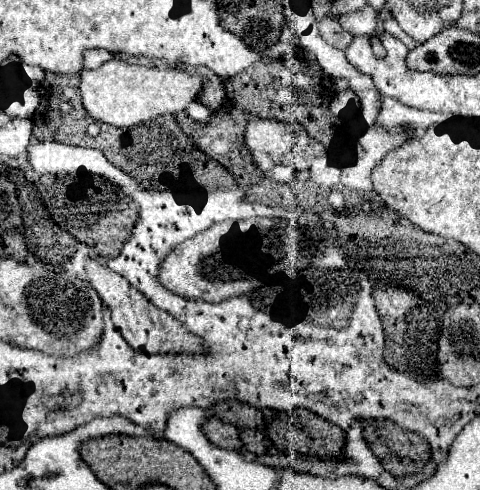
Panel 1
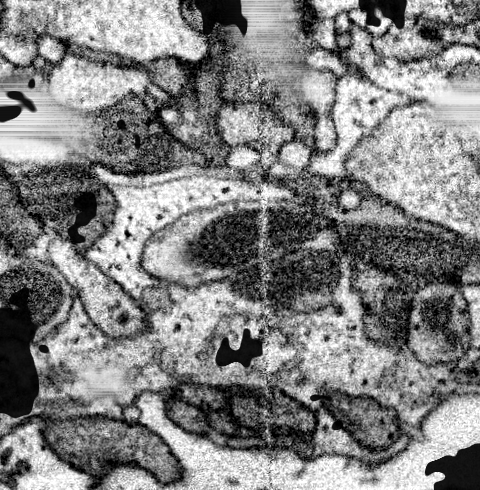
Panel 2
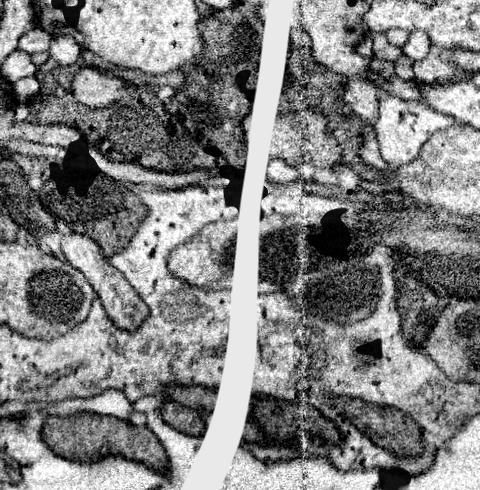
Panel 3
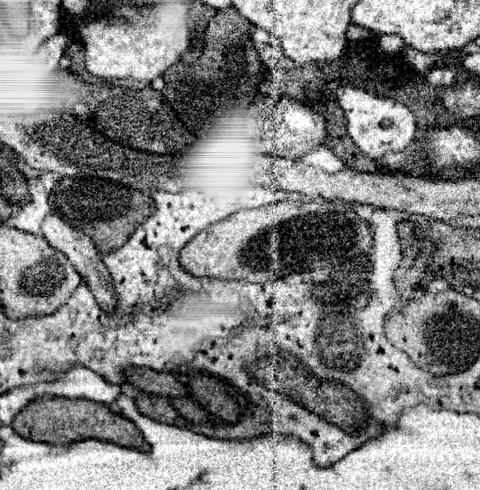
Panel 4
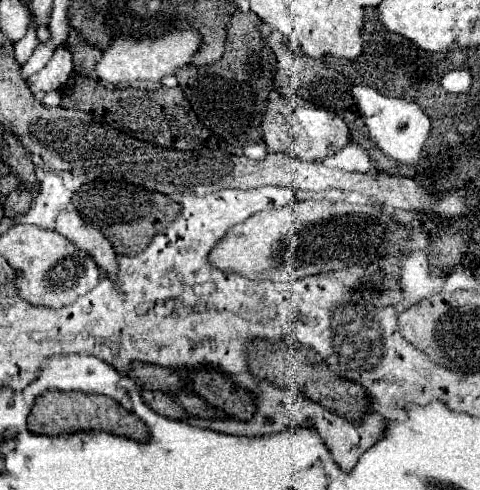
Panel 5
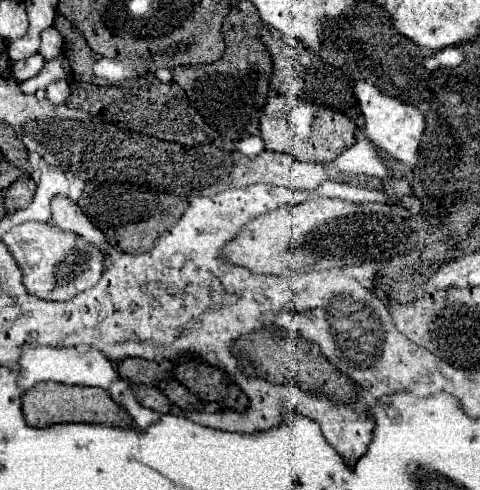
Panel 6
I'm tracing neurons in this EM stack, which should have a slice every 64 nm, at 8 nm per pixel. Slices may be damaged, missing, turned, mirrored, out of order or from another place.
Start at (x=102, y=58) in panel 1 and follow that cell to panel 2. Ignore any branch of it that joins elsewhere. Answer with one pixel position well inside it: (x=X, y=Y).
(x=52, y=50)

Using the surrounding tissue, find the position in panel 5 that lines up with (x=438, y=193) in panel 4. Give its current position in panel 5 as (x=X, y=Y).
(x=456, y=196)

